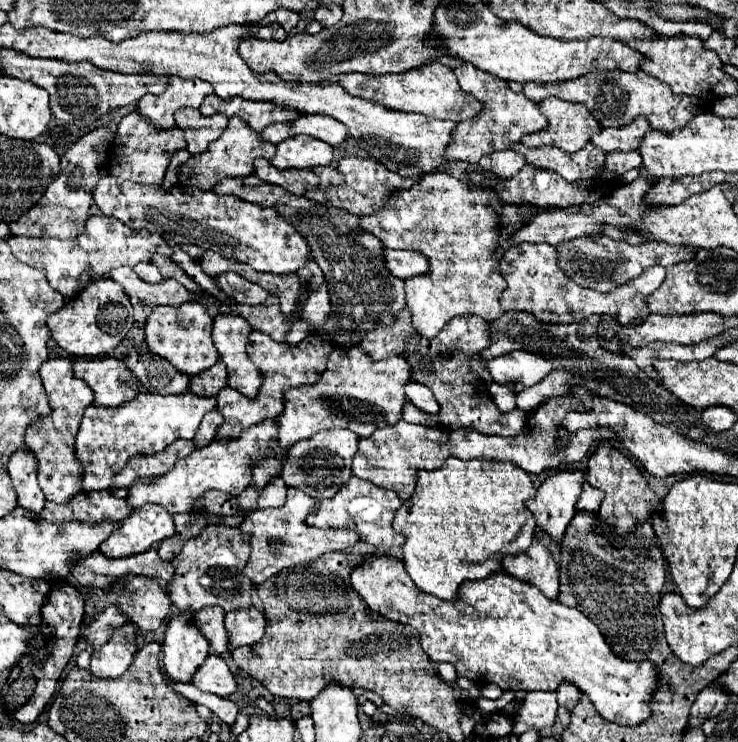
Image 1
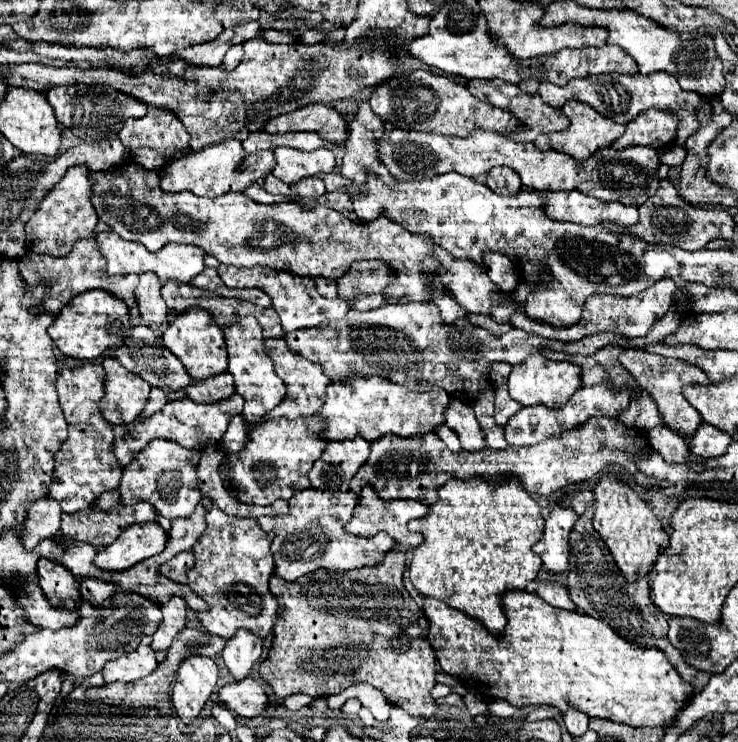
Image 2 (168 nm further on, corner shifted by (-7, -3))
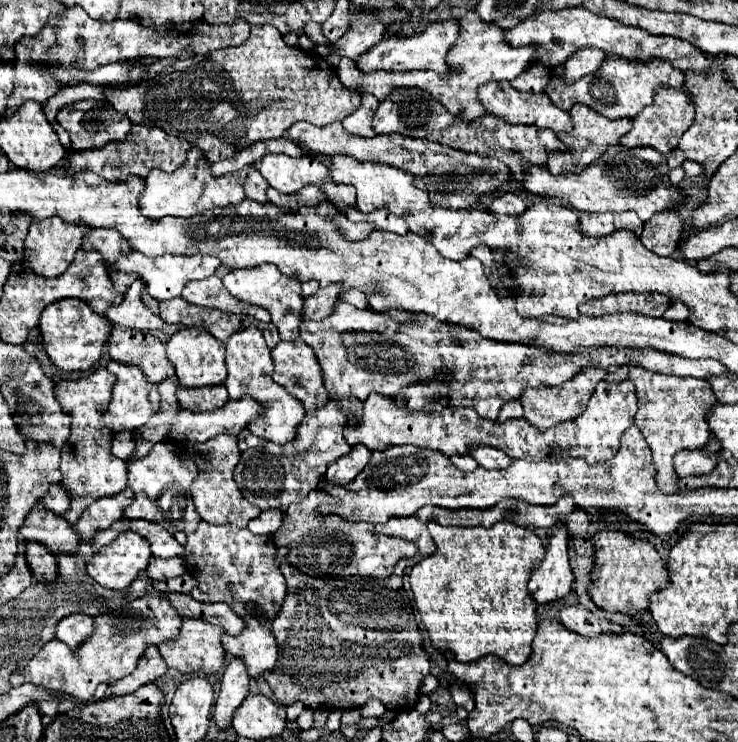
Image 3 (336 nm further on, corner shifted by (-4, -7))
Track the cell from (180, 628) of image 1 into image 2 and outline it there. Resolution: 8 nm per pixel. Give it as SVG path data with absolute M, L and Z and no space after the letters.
M190 656L178 672L172 692L172 706L184 724L192 724L216 690L218 668L212 658Z

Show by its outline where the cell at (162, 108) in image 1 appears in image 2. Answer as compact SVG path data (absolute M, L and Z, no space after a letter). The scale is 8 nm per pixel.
M148 108L146 116L136 120L126 120L126 124L120 130L120 142L124 144L124 160L136 162L144 166L146 170L158 170L170 164L170 160L178 160L186 154L190 154L190 136L184 130L182 122L162 108Z

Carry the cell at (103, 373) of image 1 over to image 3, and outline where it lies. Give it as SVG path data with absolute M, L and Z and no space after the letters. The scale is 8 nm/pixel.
M109 362L107 370L117 376L117 382L113 386L113 398L109 402L109 408L103 414L103 422L111 432L121 432L121 430L135 430L159 410L159 392L155 384L147 384L141 368L135 366L125 366L119 362Z

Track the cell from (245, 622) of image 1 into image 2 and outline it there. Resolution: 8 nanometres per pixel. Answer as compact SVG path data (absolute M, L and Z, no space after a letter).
M238 630L238 634L230 638L226 642L226 648L222 650L226 668L236 682L242 682L250 676L250 670L258 662L260 654L262 654L262 640L246 630Z

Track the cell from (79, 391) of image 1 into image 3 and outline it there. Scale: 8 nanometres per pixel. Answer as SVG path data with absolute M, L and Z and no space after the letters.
M105 366L97 368L85 378L79 380L61 380L55 384L55 400L61 404L63 412L71 416L71 436L61 448L61 486L69 492L69 510L65 512L65 520L75 526L75 520L81 516L81 512L95 502L101 496L113 496L119 494L127 486L127 462L115 458L111 454L111 442L113 434L107 430L107 426L101 420L101 414L105 412L111 390L115 384L115 376L107 372Z

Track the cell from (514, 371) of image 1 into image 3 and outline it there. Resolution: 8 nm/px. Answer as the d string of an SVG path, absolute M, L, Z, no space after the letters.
M583 368L581 372L577 372L571 380L559 384L559 386L539 386L539 388L525 388L521 394L521 404L525 408L525 420L529 420L531 424L535 424L539 430L547 430L551 426L555 426L557 422L563 420L571 420L575 416L579 416L583 412L583 408L587 406L587 400L591 398L591 392L595 390L595 384L599 380L605 378L607 372L599 372L599 368Z

